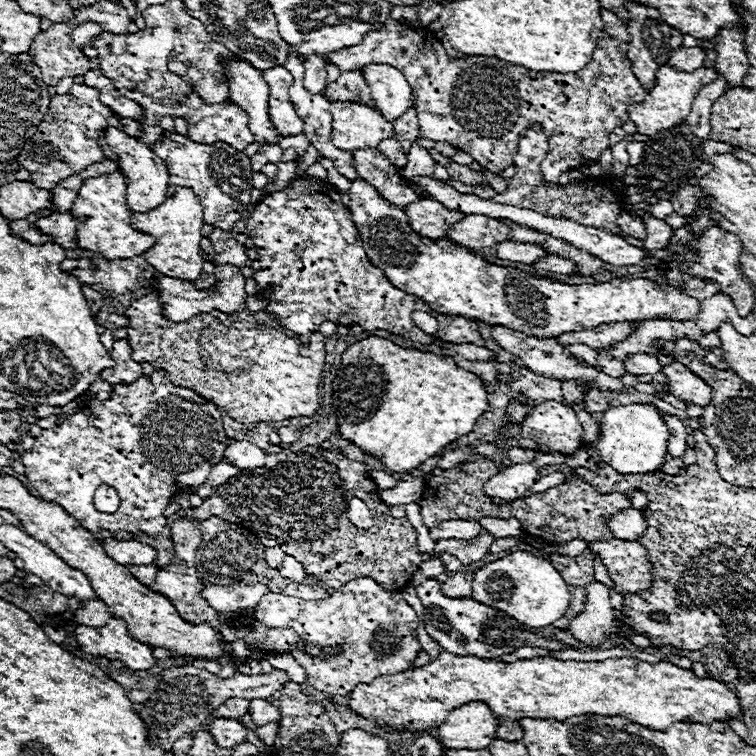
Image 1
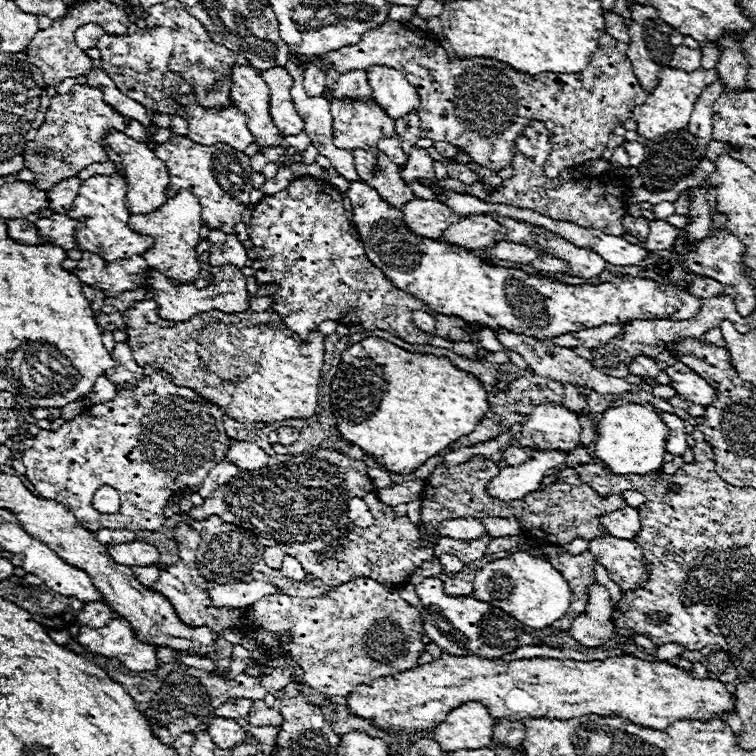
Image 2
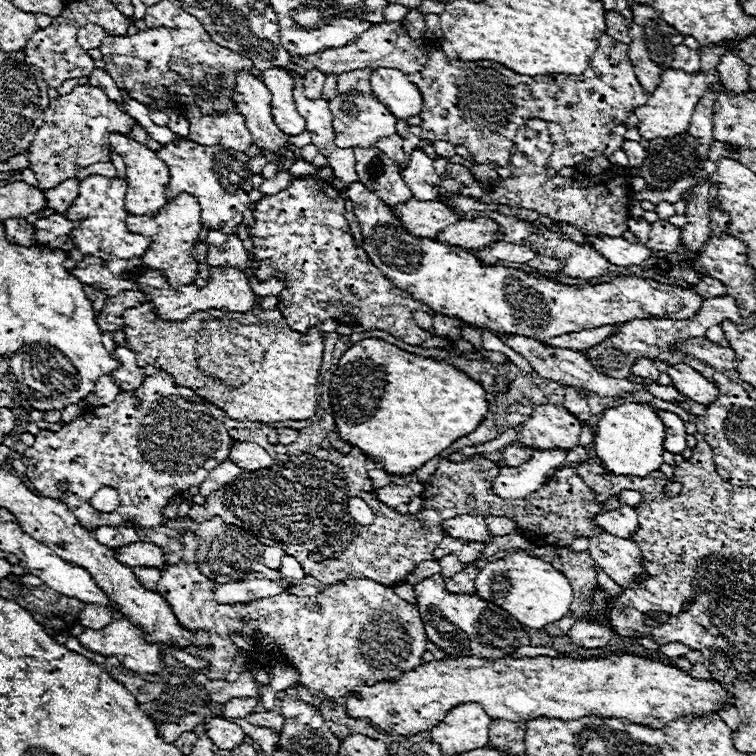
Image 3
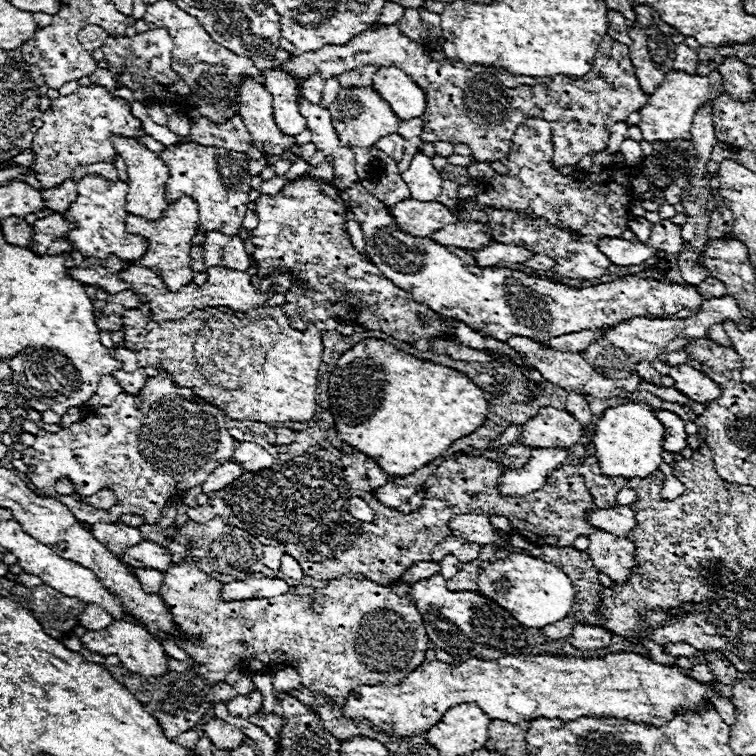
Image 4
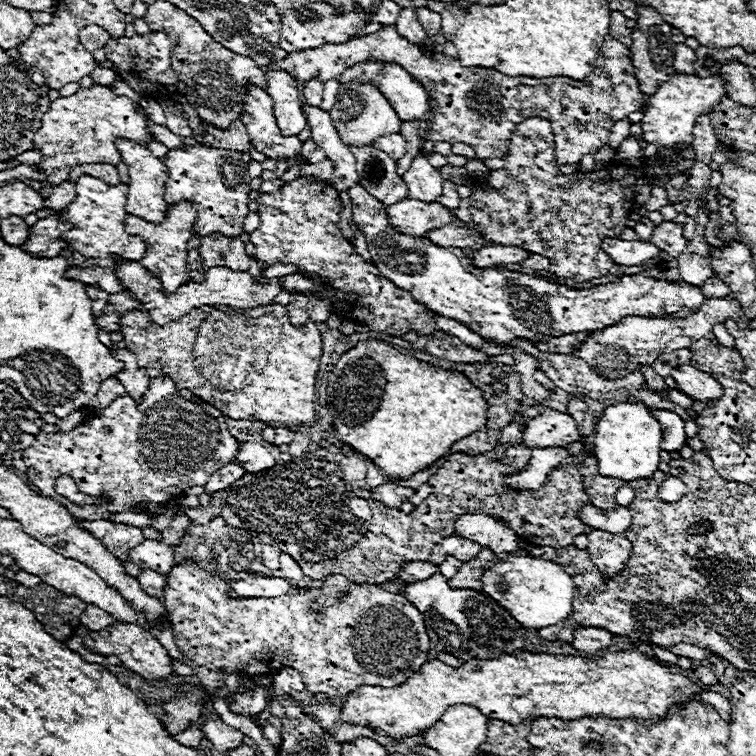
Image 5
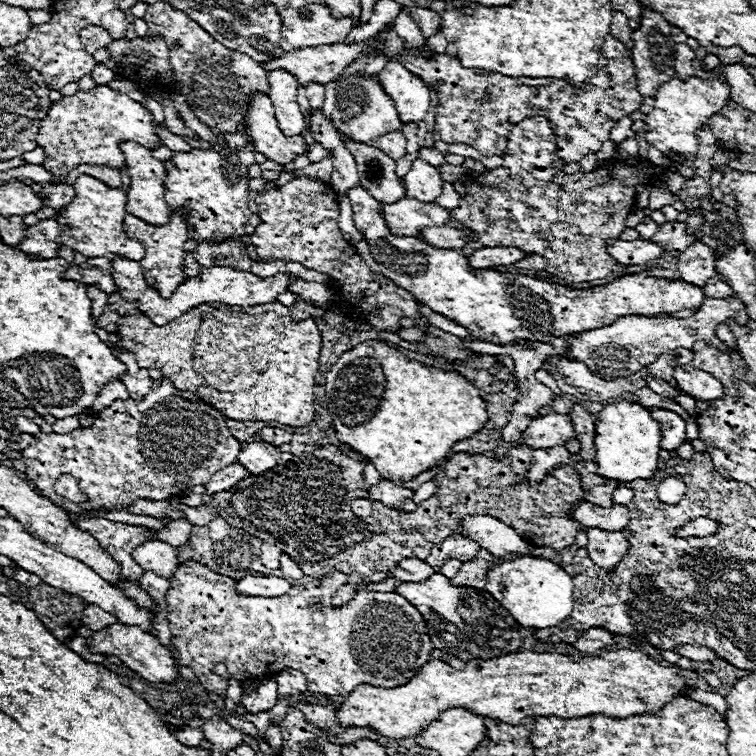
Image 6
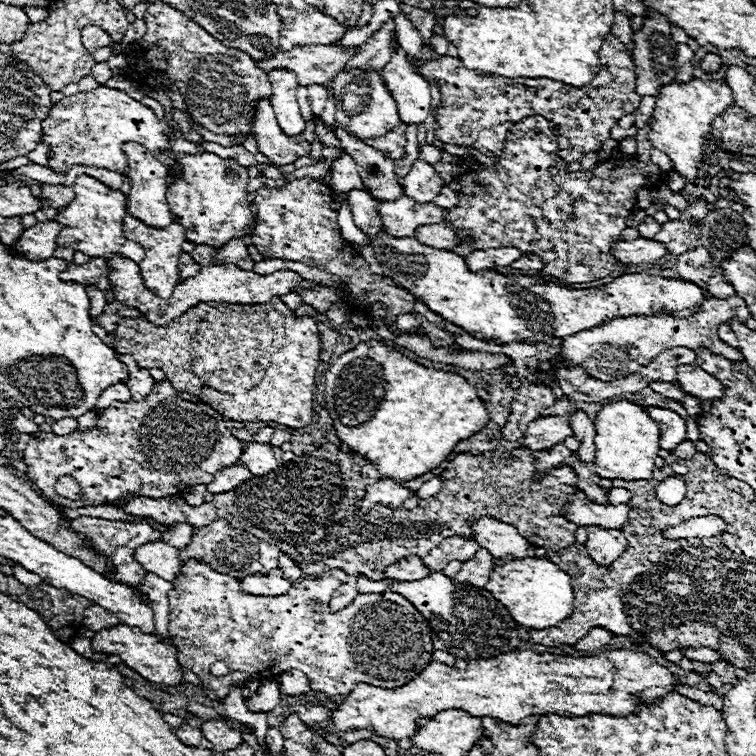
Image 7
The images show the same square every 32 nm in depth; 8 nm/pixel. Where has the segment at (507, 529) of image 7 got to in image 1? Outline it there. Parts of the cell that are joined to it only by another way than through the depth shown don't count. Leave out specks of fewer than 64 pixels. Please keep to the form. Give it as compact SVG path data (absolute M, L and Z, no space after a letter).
M444 520L436 528L432 528L432 540L474 538L478 530L480 530L480 524L476 524L474 520Z

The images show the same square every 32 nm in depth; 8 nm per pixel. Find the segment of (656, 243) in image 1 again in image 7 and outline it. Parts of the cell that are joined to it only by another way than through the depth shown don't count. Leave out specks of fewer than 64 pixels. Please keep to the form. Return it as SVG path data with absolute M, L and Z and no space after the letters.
M718 208L714 212L710 212L700 226L692 226L688 220L672 220L672 222L666 222L662 224L660 232L654 236L656 242L664 244L666 250L674 256L690 250L690 248L696 248L696 246L704 246L708 248L708 252L712 254L712 264L720 264L720 260L724 260L728 254L732 254L732 250L740 248L740 246L746 246L746 234L744 234L744 222L742 222L742 216L740 212L732 210L732 208Z

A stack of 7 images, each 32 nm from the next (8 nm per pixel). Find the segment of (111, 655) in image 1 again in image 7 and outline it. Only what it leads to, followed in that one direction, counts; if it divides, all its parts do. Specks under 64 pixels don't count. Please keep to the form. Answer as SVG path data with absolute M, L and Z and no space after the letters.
M116 624L116 626L104 628L104 630L96 632L90 642L92 642L94 652L120 656L120 660L128 668L132 668L134 672L138 672L142 678L146 678L150 682L158 682L158 684L166 684L166 686L176 686L182 682L182 666L176 660L176 646L170 642L162 642L158 636L144 634L136 626Z

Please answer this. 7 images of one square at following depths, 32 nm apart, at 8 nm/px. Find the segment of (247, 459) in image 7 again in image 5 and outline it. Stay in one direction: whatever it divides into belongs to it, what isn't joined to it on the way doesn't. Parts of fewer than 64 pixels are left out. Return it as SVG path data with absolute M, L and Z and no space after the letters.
M244 442L244 444L240 444L238 454L236 454L236 462L240 462L240 466L244 466L246 472L268 470L268 466L276 464L274 456L264 446L260 446L256 442Z

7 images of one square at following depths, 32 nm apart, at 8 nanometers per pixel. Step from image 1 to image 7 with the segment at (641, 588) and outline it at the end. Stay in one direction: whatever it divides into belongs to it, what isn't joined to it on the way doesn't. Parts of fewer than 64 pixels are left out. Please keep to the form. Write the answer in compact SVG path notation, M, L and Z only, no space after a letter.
M588 526L588 554L600 566L610 566L628 548L628 542L620 530L604 530L600 526Z

